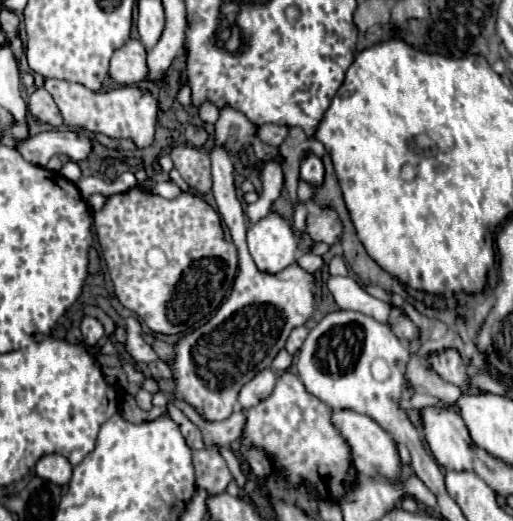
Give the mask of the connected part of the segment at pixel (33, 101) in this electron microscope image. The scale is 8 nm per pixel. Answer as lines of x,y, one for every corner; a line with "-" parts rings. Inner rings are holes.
38,88
34,90
30,96
28,96
28,110
44,124
50,124
54,128
62,126
62,116
58,112
58,106
54,104
52,96
44,90
44,88

